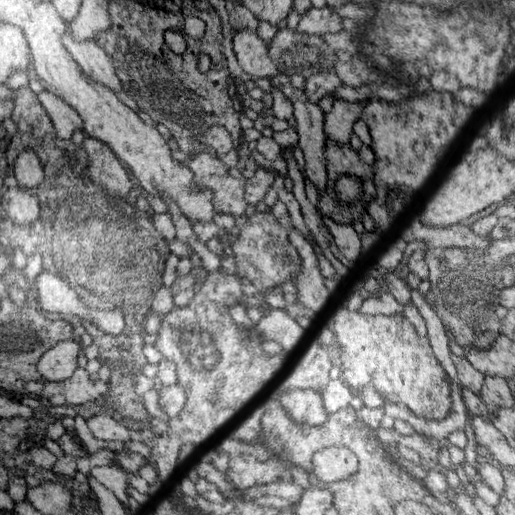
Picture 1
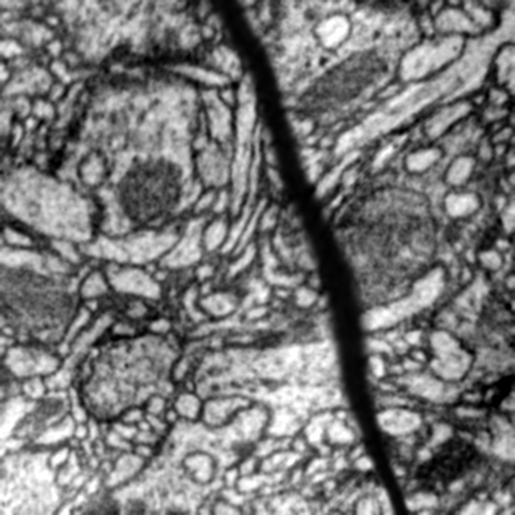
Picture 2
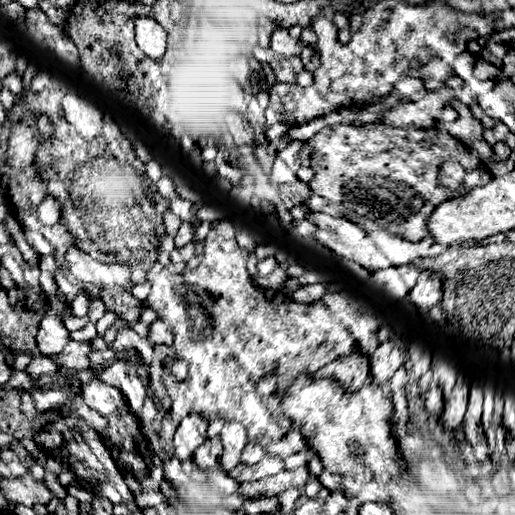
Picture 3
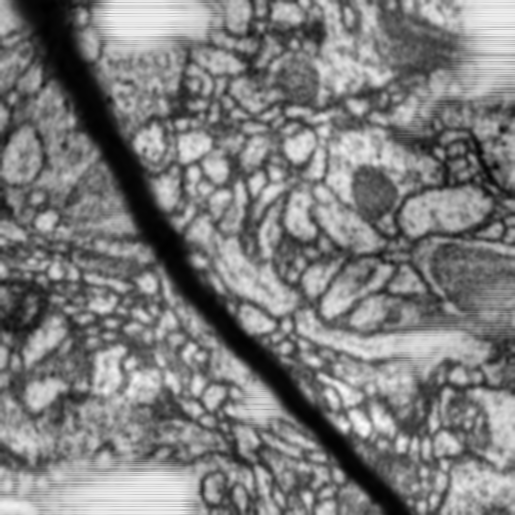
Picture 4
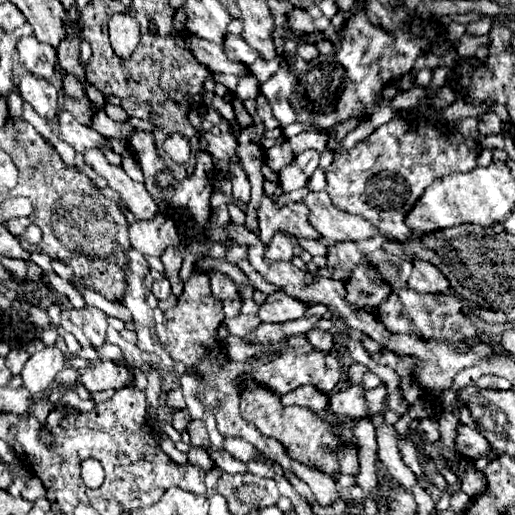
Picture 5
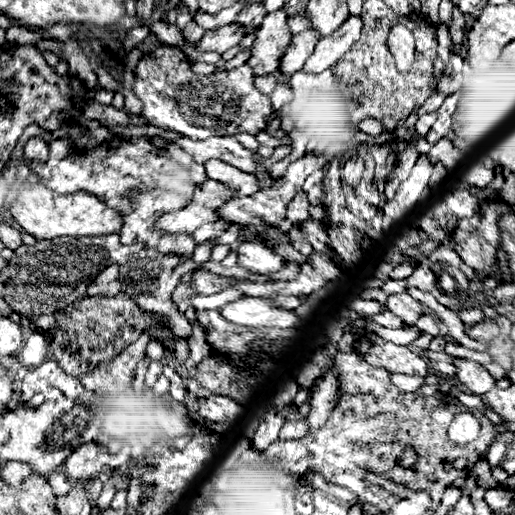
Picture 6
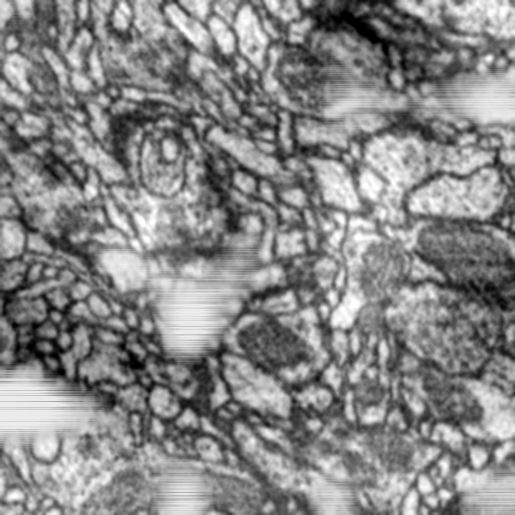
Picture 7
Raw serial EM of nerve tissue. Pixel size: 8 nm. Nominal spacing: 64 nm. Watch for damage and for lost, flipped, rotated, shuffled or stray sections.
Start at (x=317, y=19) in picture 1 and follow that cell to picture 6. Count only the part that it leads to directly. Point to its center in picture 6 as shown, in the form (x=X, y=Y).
(x=218, y=40)

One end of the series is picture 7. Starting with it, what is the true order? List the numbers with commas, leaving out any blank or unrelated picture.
7, 6, 5, 4, 3, 2, 1

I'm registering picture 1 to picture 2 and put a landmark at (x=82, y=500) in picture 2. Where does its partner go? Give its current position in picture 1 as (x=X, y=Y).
(x=466, y=514)

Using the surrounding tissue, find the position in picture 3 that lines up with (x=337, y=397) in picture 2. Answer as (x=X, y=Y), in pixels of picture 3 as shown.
(x=225, y=403)

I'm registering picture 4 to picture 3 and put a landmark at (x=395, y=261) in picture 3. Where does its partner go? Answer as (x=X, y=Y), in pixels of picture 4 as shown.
(x=379, y=253)

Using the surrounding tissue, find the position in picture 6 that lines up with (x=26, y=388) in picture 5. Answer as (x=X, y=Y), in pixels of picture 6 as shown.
(x=486, y=389)

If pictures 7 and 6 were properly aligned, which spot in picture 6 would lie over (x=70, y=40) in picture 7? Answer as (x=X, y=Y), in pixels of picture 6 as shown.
(x=444, y=78)

